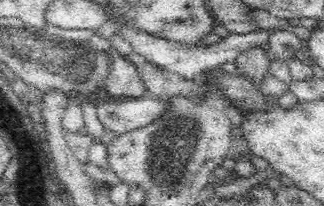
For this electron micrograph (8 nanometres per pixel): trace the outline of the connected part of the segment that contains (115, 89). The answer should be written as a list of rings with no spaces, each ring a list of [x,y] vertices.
[[[109,51],[112,64],[108,66],[108,77],[104,95],[113,99],[142,98],[150,96],[138,70],[124,60],[118,52]]]

